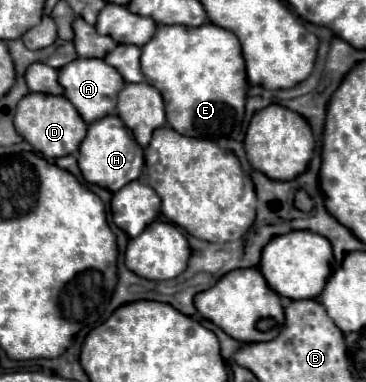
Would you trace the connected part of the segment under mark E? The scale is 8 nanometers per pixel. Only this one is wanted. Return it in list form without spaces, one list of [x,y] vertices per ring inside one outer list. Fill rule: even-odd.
[[[212,23],[200,27],[160,25],[156,35],[142,47],[140,65],[146,81],[162,93],[166,121],[174,131],[212,141],[238,135],[248,81],[242,49],[232,31]]]

